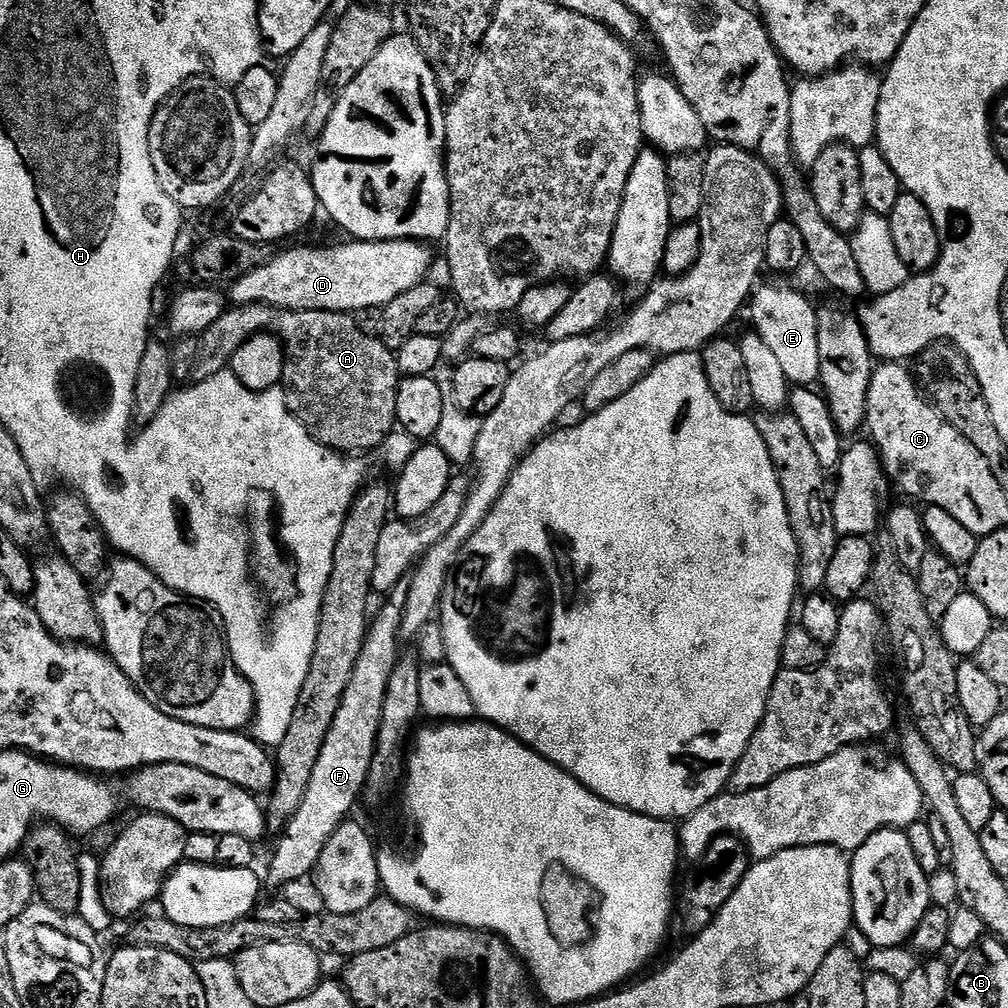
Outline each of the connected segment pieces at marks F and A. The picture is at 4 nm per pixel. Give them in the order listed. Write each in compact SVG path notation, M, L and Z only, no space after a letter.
M407 579L398 582L398 586L387 593L385 600L388 601L381 606L380 613L371 617L368 637L362 646L362 654L358 654L358 666L354 666L350 686L346 686L346 694L342 694L342 706L338 706L338 715L330 726L330 734L326 734L326 742L322 744L322 754L318 756L314 774L310 776L306 798L286 822L276 853L268 864L268 880L276 890L282 890L290 882L315 873L318 858L322 858L322 850L326 850L326 842L330 842L334 832L353 815L352 807L359 802L360 795L365 795L390 674L395 670L402 652L400 631L409 585Z
M269 304L229 307L200 337L200 354L194 373L196 380L209 380L231 365L234 354L251 336L271 334L284 346L286 353L286 388L288 408L302 422L304 429L319 444L341 454L364 454L385 443L393 435L396 423L398 386L402 373L396 352L384 345L383 339L362 334L360 321L346 312L285 312Z

